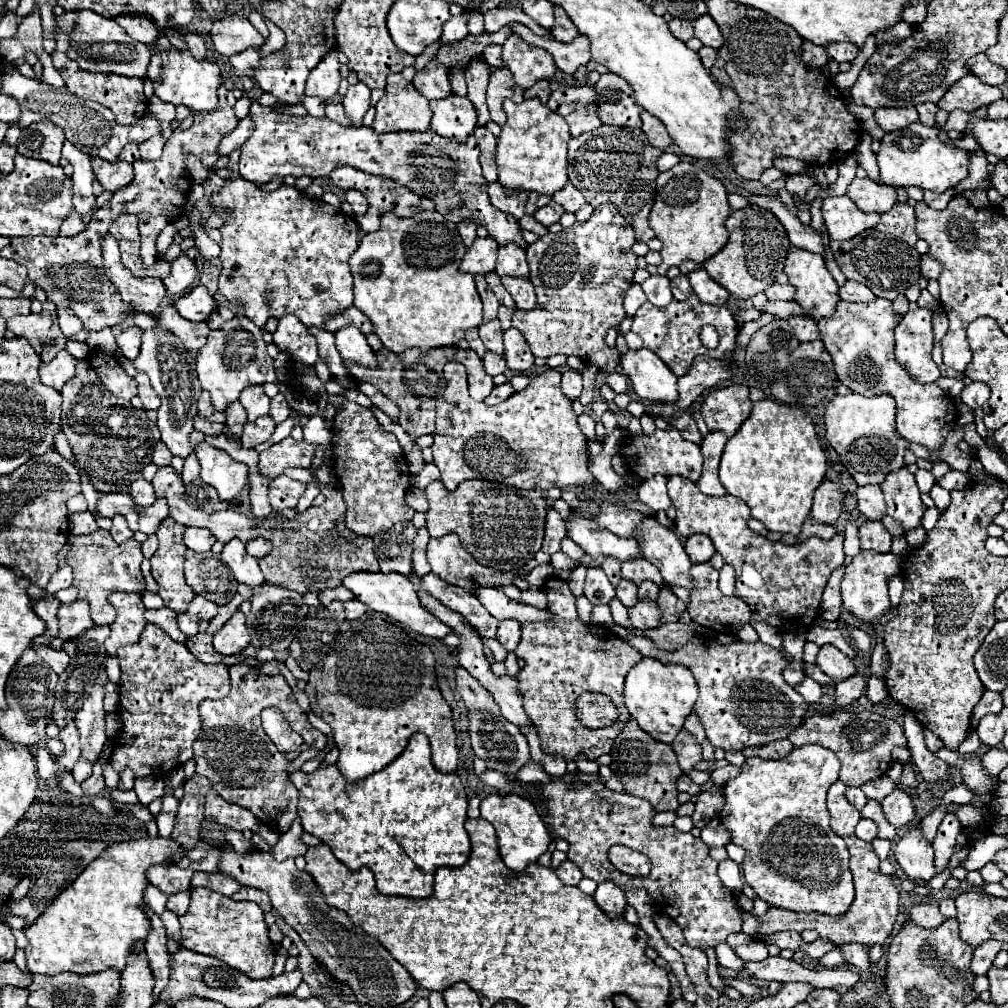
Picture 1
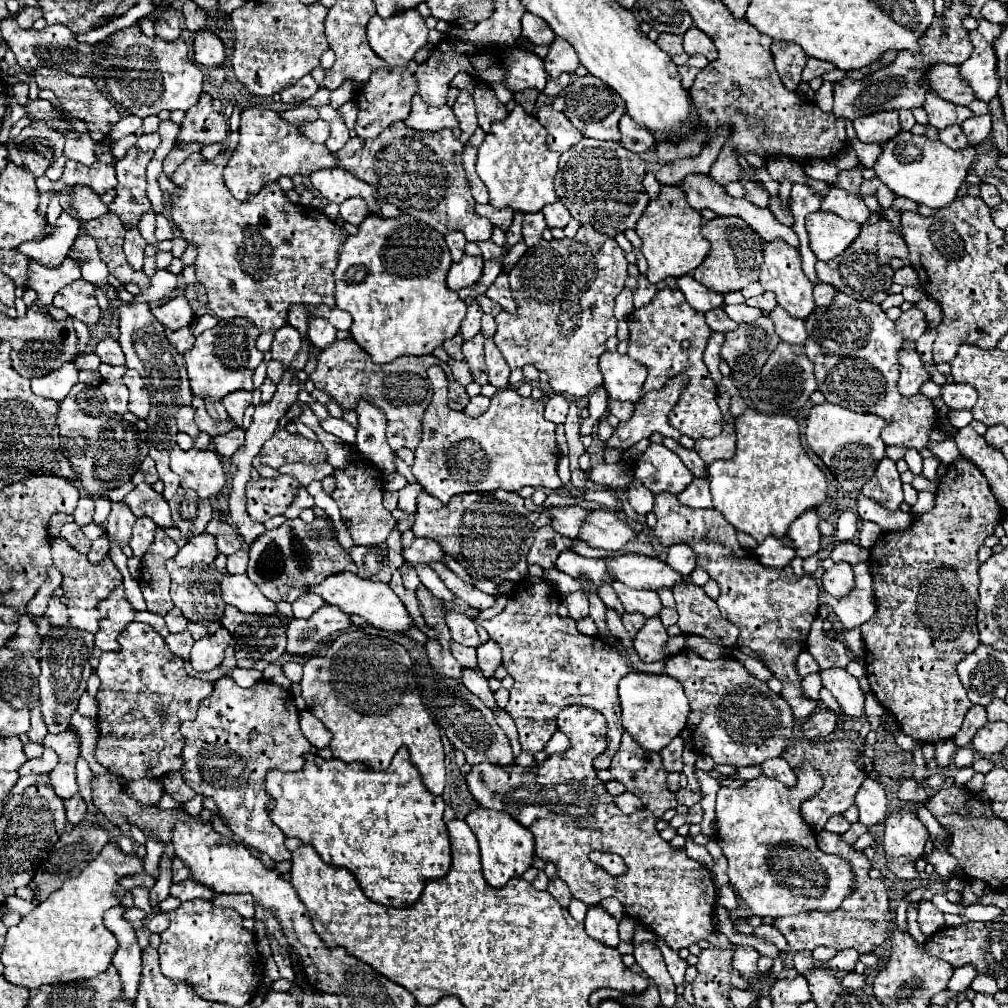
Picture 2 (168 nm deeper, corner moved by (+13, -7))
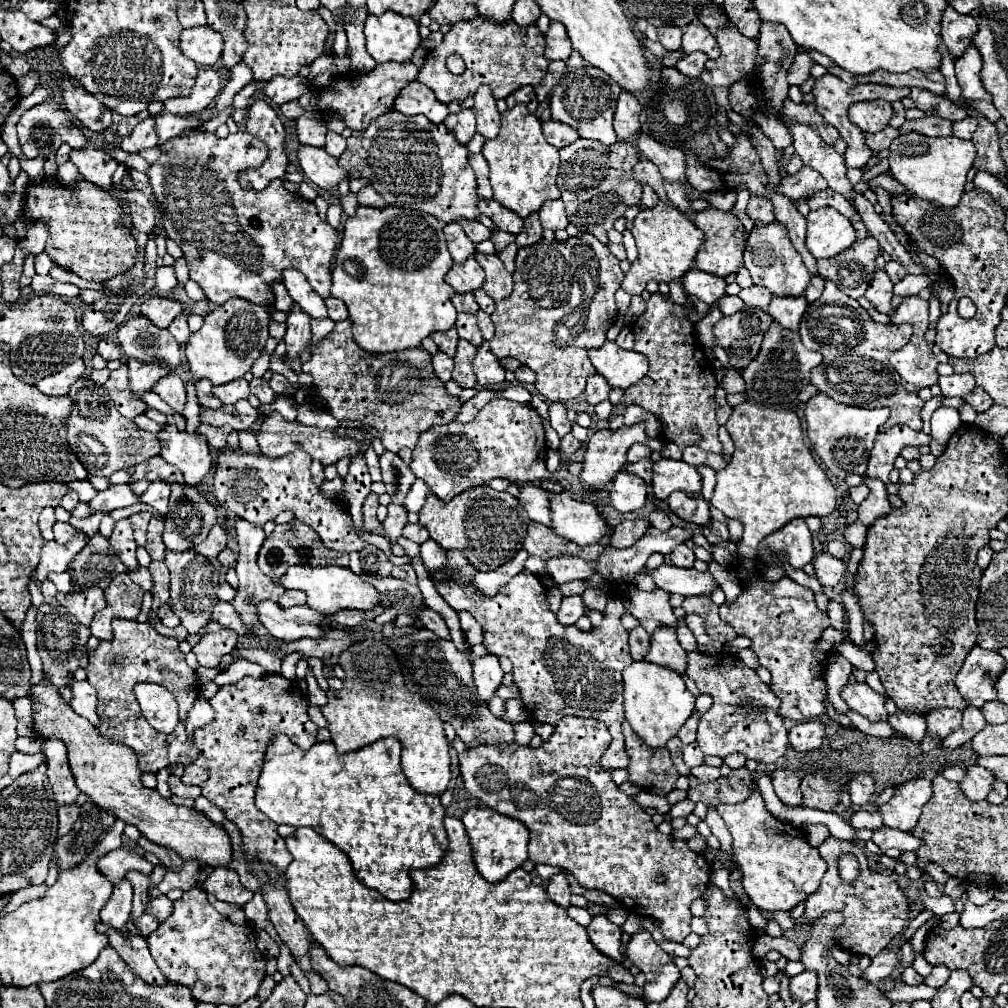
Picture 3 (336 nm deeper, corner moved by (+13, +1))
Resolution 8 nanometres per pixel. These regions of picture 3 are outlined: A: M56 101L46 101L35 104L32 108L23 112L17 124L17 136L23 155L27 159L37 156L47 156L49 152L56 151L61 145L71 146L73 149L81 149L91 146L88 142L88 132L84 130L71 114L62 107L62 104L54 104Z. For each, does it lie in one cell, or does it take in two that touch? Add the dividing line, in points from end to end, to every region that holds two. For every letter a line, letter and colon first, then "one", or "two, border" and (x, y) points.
A: one

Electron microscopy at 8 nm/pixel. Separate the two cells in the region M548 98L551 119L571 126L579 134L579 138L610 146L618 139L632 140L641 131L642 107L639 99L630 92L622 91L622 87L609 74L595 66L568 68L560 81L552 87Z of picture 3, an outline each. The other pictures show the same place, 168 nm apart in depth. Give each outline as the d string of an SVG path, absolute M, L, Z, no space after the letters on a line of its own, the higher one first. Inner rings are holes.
M589 65L568 68L549 92L551 119L571 126L579 134L579 138L610 146L618 140L613 128L613 114L621 92L622 87L600 68Z
M621 92L613 114L613 128L622 141L632 140L641 131L641 102L630 92Z

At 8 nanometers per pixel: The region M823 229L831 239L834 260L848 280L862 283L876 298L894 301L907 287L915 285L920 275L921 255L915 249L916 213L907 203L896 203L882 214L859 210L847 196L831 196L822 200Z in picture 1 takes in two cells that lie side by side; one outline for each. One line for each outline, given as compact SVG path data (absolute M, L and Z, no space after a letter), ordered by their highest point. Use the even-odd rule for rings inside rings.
M831 196L822 200L823 229L836 242L854 239L880 221L880 214L859 210L847 196Z
M896 203L892 209L880 214L880 221L870 230L863 231L854 239L836 242L831 240L830 247L834 260L848 280L862 283L876 298L894 301L904 294L907 287L915 285L920 275L921 255L915 249L918 238L915 230L916 213L907 203Z

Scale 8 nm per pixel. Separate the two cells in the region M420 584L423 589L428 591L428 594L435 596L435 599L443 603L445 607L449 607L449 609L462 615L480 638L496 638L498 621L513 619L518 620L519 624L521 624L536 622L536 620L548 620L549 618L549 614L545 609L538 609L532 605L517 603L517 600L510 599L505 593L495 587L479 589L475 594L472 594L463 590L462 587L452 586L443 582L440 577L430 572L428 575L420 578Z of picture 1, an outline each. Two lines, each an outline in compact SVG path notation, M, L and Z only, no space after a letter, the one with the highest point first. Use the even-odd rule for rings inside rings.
M430 572L420 578L420 584L423 589L428 591L428 594L435 596L435 599L443 603L445 607L462 615L469 622L471 628L477 632L478 637L496 638L498 619L487 612L474 594L468 593L462 587L447 584Z
M495 587L479 589L474 596L483 604L487 612L498 621L513 619L518 620L521 624L536 622L536 620L548 620L549 618L545 609L517 603L517 600L510 599Z

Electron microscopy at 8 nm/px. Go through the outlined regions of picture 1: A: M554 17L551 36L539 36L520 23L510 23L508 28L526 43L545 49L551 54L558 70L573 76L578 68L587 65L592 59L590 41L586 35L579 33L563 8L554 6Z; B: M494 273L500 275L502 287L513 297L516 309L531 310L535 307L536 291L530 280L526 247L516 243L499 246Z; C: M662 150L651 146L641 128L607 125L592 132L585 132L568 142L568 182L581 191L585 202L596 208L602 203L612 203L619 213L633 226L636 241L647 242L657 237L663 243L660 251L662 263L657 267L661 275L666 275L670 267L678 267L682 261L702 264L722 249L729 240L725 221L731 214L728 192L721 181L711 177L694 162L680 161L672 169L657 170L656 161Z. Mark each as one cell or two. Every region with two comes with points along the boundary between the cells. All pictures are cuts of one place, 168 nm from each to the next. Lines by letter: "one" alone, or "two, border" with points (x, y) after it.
A: two, border (579, 35), (569, 41), (560, 41), (551, 36)
B: two, border (501, 277), (503, 275), (514, 275), (529, 278)
C: two, border (659, 172), (655, 180), (654, 203), (648, 215), (648, 224), (654, 236)

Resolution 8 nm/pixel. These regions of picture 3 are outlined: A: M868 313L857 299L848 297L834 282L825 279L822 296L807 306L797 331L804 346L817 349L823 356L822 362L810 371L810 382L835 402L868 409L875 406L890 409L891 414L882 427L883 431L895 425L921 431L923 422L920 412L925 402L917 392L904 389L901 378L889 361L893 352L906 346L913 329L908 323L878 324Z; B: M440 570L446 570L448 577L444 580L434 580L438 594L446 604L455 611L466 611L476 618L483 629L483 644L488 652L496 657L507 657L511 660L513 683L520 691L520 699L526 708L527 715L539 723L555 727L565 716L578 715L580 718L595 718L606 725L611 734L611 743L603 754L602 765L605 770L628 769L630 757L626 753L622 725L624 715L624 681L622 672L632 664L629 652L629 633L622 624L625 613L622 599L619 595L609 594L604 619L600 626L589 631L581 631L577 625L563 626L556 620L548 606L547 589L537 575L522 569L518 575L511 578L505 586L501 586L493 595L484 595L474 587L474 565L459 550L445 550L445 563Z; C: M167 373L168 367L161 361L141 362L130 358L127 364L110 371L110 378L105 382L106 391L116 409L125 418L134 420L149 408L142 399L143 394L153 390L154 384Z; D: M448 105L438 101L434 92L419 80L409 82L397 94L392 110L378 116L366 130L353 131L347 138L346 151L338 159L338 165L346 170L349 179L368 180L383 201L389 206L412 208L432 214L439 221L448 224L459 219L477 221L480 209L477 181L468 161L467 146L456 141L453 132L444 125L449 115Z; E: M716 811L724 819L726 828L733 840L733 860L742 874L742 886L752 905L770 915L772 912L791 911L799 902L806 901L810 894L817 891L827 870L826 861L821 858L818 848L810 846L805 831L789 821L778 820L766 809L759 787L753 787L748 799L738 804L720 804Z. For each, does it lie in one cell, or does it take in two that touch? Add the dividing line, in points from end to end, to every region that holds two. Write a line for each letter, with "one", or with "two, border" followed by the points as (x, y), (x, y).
A: one
B: one
C: two, border (127, 364), (130, 389), (136, 396), (141, 397)
D: two, border (392, 109), (396, 109), (406, 115), (423, 114), (435, 123), (443, 123)
E: one

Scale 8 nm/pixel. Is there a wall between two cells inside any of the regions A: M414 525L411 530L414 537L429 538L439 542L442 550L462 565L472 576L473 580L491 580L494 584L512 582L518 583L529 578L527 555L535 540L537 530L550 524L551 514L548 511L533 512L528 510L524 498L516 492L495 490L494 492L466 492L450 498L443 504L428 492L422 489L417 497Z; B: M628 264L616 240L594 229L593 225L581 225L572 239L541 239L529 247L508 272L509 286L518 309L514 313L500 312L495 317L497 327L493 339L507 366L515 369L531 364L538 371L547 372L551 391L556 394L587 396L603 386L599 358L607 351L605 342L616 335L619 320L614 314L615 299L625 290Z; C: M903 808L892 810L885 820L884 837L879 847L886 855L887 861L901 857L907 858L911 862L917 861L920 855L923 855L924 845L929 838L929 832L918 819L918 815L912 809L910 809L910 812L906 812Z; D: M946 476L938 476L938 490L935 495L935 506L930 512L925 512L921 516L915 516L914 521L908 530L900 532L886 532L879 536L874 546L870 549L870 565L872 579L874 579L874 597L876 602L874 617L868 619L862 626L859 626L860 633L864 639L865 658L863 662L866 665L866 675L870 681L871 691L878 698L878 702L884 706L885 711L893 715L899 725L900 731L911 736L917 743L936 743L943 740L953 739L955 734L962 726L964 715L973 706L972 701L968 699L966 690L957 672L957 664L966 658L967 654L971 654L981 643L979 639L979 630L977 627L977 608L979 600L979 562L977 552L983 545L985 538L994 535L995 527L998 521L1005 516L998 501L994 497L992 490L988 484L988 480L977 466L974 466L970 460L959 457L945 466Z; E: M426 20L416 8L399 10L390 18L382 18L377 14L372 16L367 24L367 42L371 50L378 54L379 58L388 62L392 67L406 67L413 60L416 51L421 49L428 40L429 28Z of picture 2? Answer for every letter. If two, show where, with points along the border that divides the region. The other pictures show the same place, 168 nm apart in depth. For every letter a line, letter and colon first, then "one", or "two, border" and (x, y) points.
A: one
B: one
C: one
D: one
E: one

